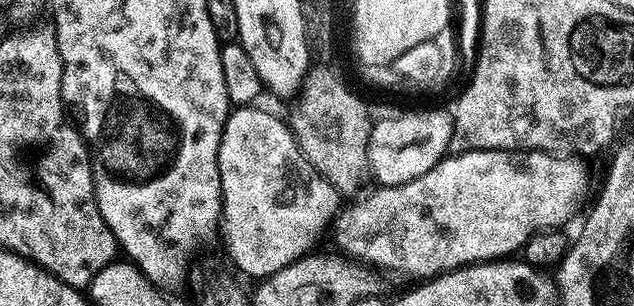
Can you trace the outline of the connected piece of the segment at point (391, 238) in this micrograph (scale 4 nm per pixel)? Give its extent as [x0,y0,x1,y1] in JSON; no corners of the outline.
[334,149,585,279]

